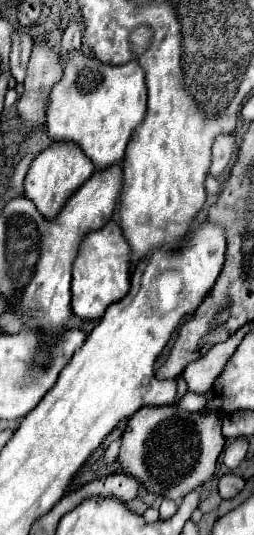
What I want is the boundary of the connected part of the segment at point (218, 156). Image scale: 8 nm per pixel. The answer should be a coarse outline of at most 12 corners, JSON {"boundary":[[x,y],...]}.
{"boundary":[[218,136],[212,144],[212,176],[228,166],[236,140]]}

